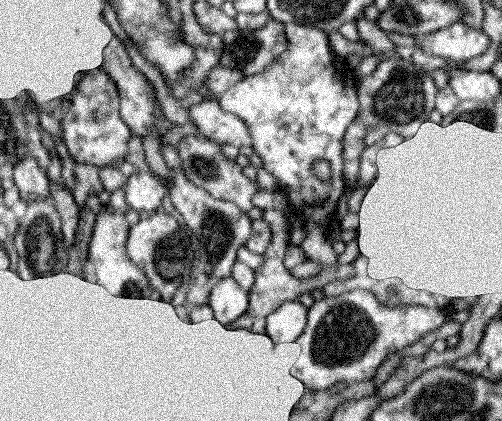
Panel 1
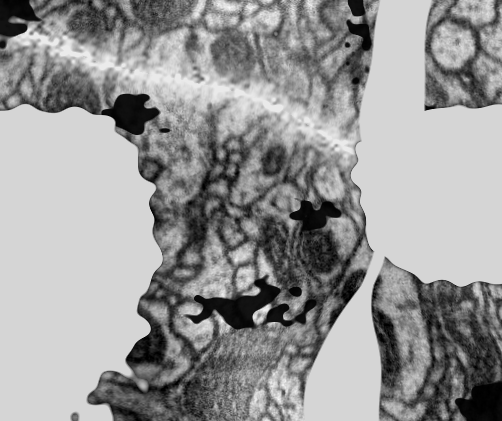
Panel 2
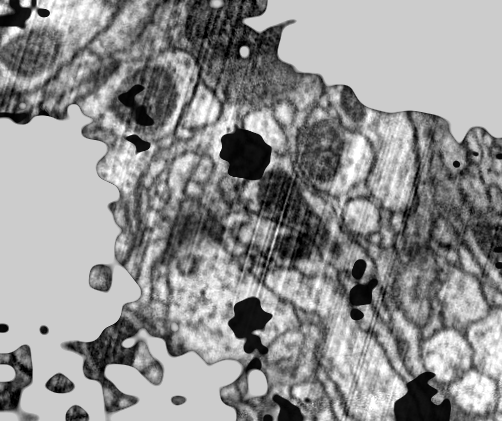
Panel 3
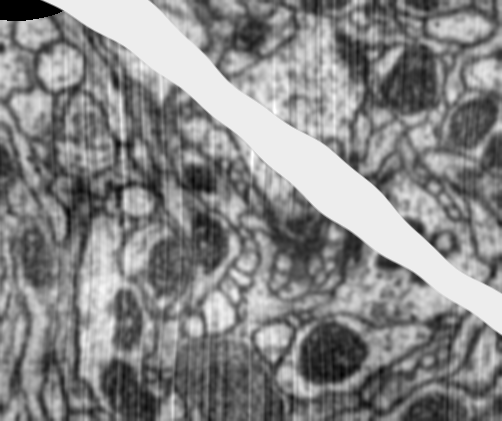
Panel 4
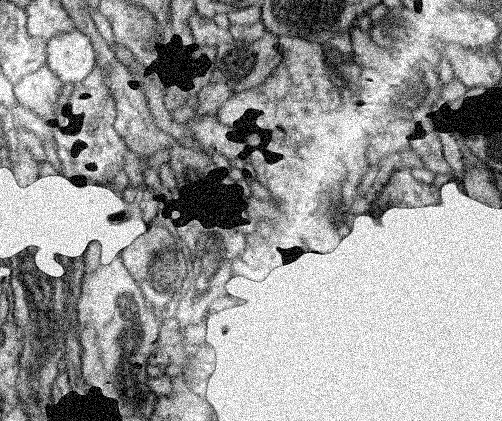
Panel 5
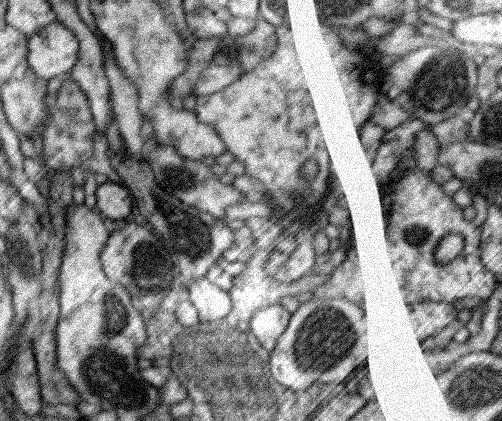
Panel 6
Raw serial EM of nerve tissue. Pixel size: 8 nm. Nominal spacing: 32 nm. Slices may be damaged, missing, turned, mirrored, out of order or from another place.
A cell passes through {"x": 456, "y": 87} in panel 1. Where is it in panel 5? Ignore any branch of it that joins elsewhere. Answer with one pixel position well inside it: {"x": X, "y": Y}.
{"x": 472, "y": 70}

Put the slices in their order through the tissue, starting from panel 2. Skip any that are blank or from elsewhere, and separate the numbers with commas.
2, 5, 1, 4, 6, 3

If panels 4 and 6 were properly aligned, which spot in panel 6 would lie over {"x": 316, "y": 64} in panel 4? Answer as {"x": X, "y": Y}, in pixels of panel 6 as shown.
{"x": 295, "y": 82}

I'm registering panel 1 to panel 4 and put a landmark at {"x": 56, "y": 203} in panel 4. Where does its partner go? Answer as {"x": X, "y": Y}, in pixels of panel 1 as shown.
{"x": 64, "y": 190}

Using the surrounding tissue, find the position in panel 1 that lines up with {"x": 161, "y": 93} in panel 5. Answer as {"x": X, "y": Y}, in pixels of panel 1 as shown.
{"x": 167, "y": 80}

